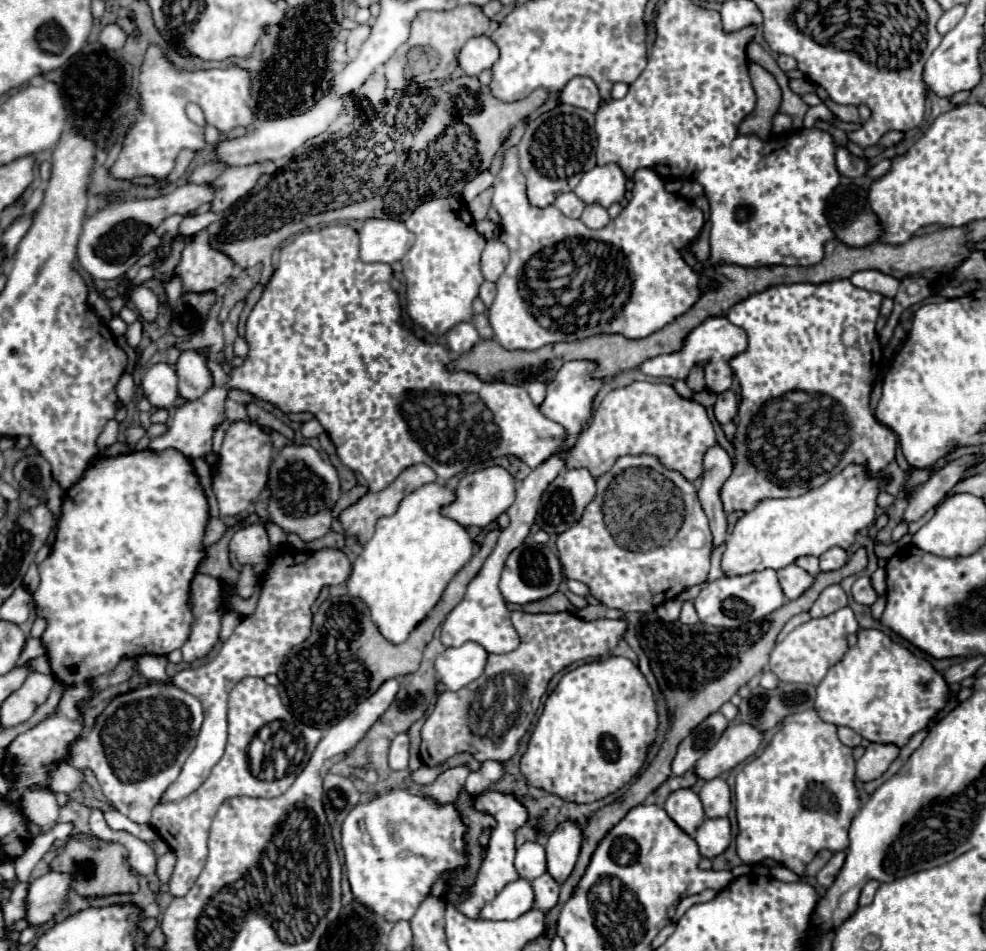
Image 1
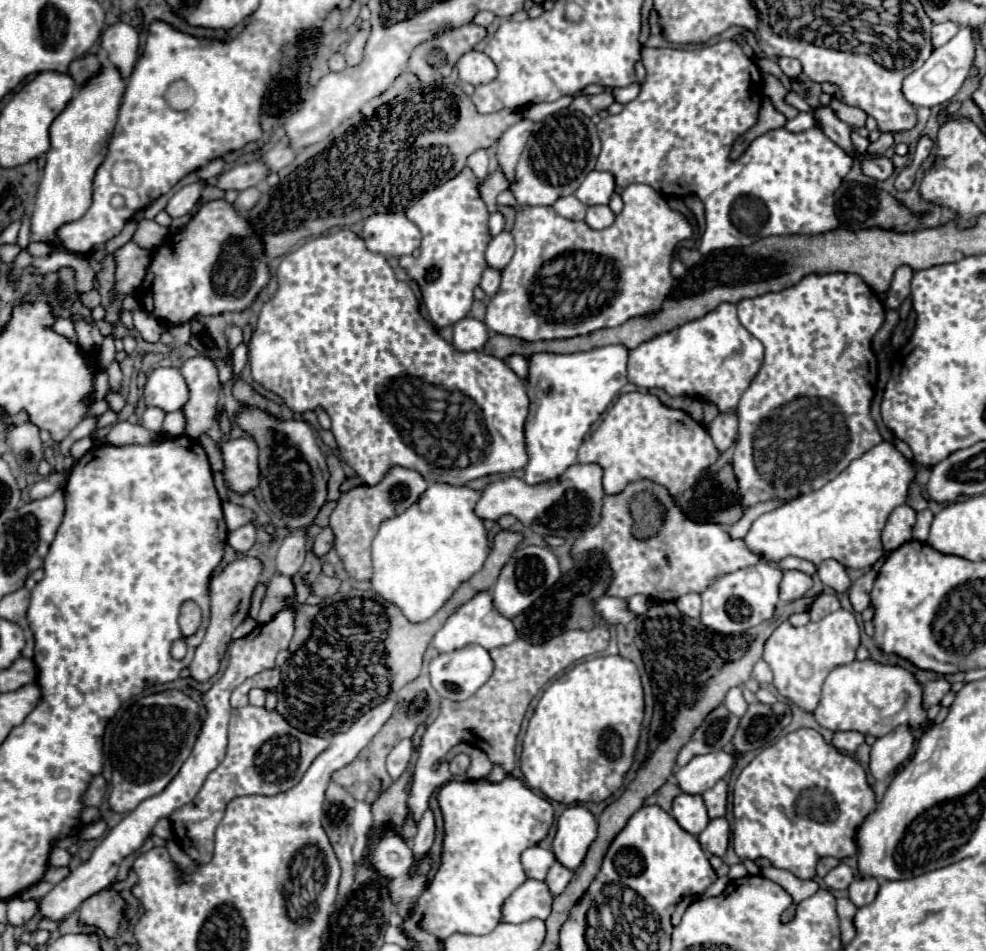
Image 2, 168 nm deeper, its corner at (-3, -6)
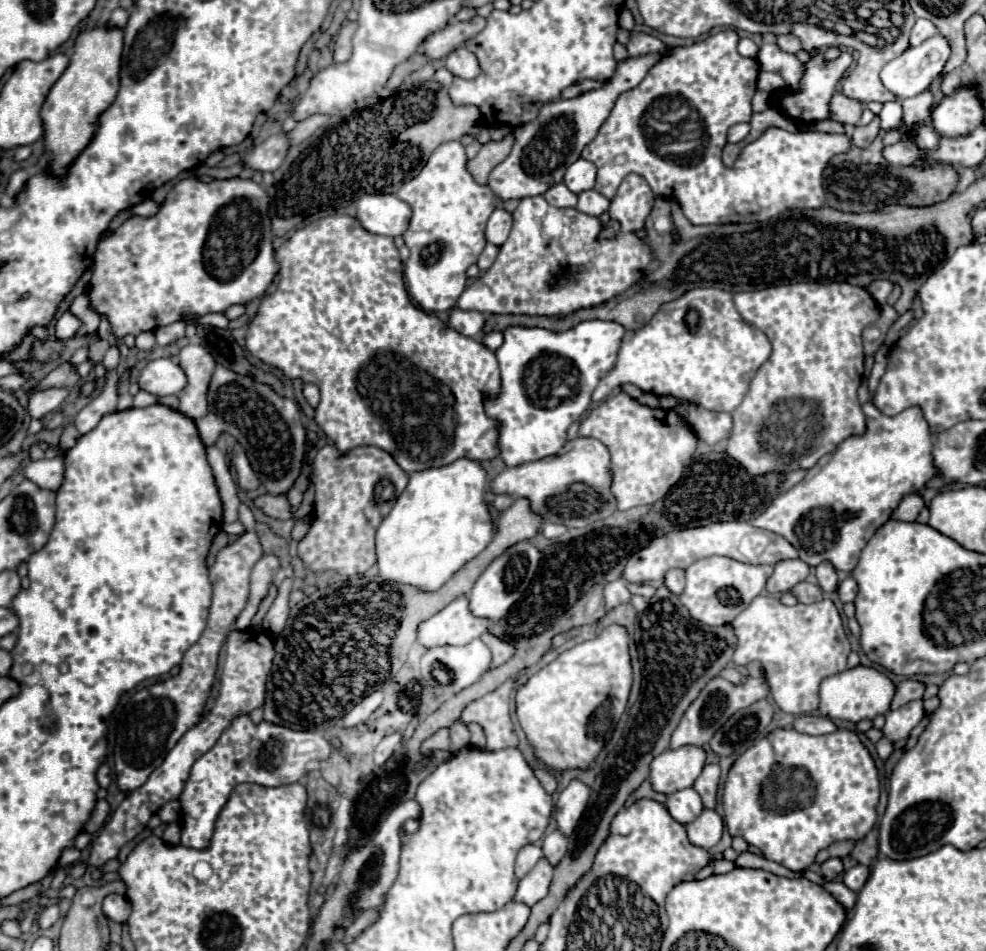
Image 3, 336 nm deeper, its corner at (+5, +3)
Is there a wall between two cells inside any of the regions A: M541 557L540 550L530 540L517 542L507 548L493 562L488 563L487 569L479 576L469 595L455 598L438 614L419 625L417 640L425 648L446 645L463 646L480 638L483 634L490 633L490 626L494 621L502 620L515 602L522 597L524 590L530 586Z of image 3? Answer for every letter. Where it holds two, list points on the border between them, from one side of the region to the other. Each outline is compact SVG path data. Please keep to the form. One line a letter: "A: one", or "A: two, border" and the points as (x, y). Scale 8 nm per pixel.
A: two, border (468, 595), (467, 599), (470, 610), (479, 617), (487, 617), (493, 621)

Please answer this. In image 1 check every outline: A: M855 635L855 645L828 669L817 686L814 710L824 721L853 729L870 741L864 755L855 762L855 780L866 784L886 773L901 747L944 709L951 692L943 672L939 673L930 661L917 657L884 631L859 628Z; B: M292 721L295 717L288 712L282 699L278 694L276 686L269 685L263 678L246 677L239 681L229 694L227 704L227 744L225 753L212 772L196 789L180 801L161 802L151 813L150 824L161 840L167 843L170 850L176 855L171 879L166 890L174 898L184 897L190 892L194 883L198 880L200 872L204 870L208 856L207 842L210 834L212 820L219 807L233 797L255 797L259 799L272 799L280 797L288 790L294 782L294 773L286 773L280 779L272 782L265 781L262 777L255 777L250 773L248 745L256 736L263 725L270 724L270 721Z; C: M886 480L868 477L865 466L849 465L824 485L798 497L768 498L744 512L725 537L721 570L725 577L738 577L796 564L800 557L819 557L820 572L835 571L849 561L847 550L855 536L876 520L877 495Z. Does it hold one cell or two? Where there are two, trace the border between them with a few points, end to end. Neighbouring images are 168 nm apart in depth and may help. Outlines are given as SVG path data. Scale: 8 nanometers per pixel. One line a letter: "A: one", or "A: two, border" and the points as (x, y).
A: two, border (870, 743), (893, 744), (900, 749)
B: one
C: two, border (846, 550), (840, 546), (831, 546), (820, 557)

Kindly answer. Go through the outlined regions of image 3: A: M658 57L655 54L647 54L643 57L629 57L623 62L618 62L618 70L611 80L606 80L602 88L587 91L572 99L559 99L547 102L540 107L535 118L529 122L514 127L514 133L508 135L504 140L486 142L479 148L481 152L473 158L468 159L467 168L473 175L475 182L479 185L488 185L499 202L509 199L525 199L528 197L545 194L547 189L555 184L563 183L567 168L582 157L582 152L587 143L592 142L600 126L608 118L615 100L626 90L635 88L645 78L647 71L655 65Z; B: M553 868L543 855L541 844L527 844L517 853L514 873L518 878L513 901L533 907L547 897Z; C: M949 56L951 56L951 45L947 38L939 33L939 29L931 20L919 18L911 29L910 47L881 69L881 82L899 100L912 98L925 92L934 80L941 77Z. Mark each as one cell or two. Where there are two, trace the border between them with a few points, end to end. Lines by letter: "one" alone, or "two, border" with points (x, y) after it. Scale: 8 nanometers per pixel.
A: two, border (513, 134), (513, 143), (510, 151), (490, 172), (487, 179), (488, 184)
B: two, border (543, 857), (524, 876), (518, 879)
C: two, border (938, 33), (916, 45), (910, 46)

